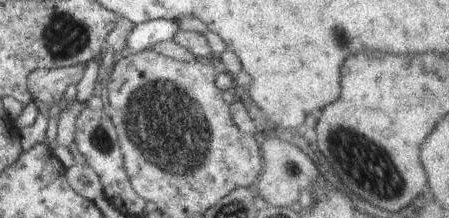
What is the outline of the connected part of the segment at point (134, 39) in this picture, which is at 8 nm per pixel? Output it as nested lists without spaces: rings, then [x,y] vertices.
[[[152,19],[134,26],[127,38],[126,46],[131,52],[135,52],[138,47],[143,52],[151,49],[154,44],[175,38],[179,30],[175,21]]]

